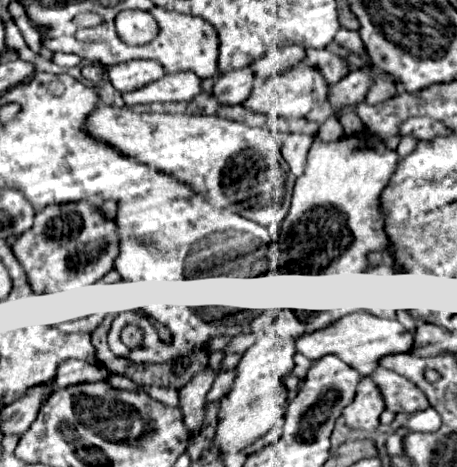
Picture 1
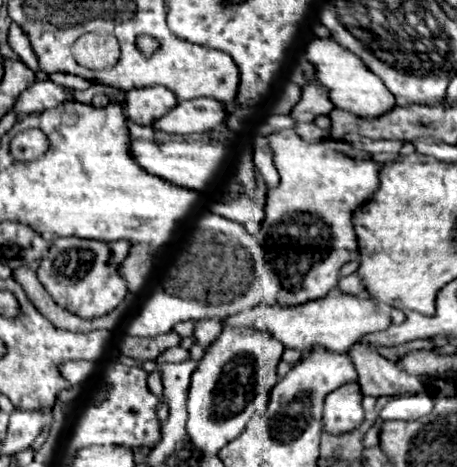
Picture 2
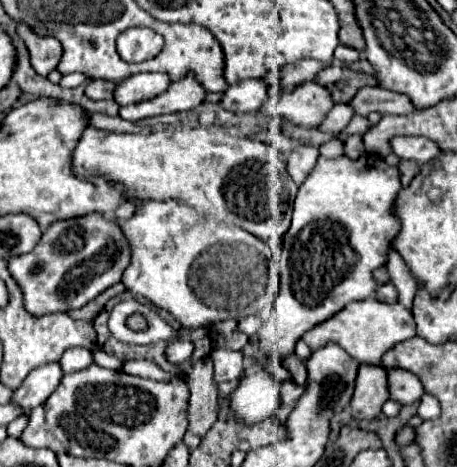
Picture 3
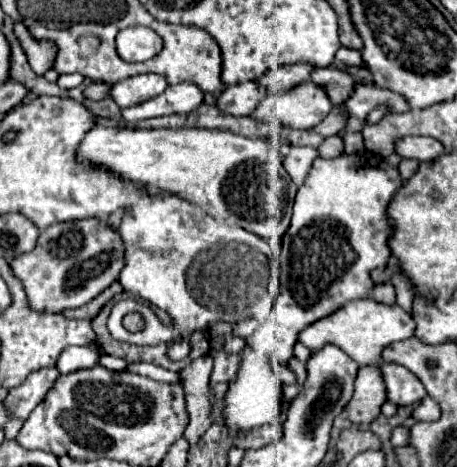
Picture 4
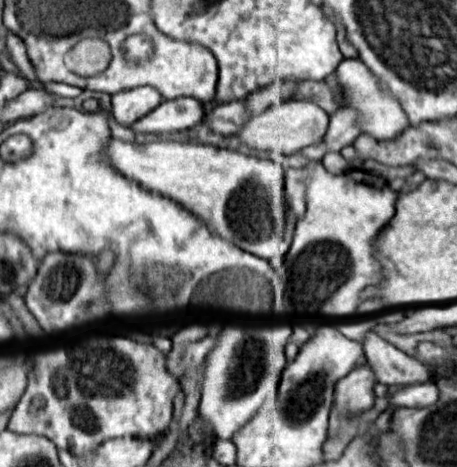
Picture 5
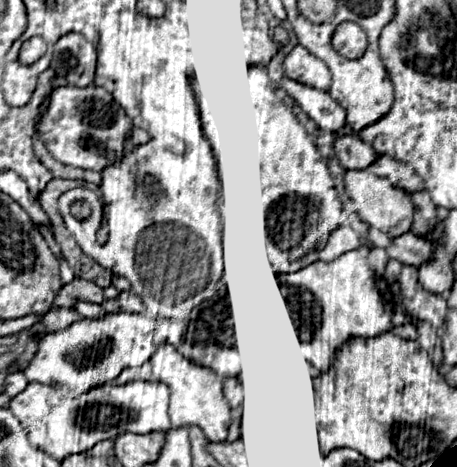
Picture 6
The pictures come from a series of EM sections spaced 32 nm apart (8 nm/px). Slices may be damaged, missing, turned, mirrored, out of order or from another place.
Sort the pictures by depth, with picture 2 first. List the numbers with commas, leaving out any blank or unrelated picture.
2, 5, 6, 1, 4, 3

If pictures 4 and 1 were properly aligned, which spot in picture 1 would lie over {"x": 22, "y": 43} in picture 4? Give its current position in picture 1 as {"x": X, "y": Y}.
{"x": 20, "y": 22}

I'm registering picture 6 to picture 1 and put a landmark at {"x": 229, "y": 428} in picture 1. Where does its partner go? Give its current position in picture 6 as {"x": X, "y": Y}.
{"x": 65, "y": 346}

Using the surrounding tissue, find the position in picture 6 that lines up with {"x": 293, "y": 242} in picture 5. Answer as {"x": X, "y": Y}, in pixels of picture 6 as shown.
{"x": 294, "y": 272}

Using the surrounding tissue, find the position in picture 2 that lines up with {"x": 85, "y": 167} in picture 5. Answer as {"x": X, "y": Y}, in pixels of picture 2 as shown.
{"x": 102, "y": 165}

